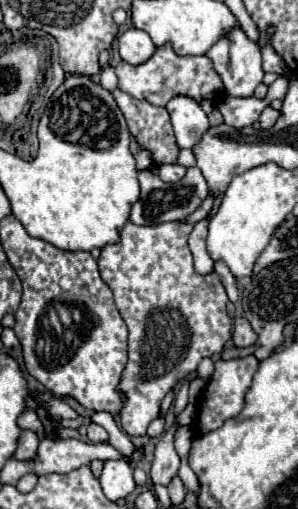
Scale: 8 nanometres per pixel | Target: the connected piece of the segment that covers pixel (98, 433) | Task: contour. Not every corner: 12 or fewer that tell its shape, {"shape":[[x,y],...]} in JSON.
{"shape":[[99,424],[87,426],[91,442],[107,442],[109,434]]}

